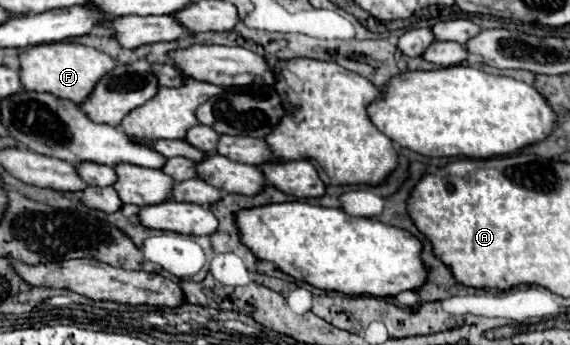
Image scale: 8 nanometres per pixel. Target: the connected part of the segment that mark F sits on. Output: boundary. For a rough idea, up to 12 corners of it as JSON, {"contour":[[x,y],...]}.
{"contour":[[53,42],[19,54],[25,90],[79,104],[115,60]]}

